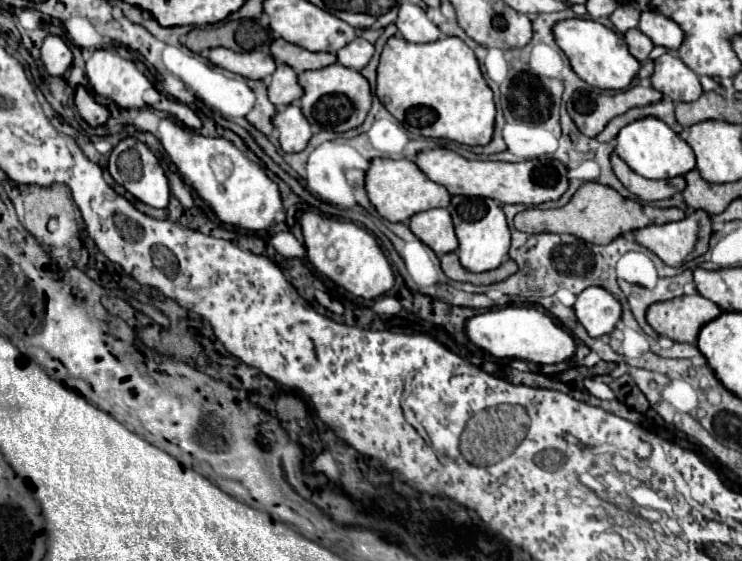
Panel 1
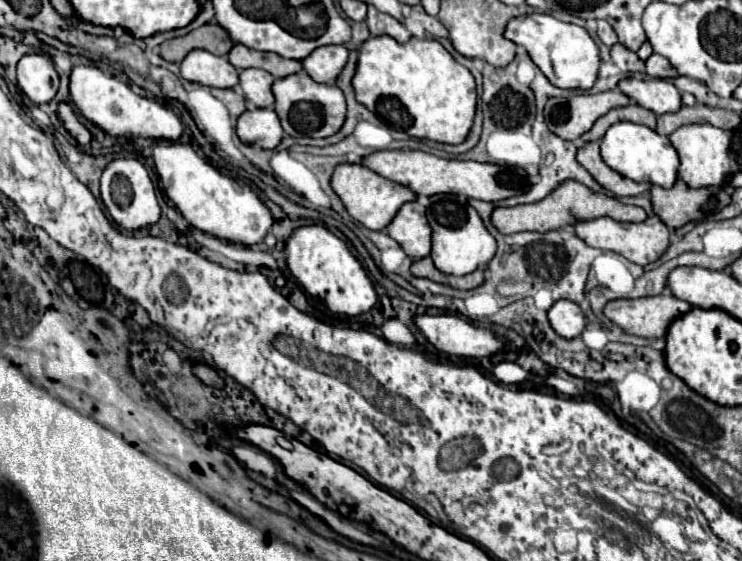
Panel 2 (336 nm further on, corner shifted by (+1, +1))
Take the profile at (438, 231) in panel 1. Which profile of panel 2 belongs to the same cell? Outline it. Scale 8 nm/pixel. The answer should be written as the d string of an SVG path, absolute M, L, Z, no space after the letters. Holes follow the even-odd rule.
M407 202L387 226L387 234L397 240L413 260L431 254L431 226L425 216L425 206L419 202Z

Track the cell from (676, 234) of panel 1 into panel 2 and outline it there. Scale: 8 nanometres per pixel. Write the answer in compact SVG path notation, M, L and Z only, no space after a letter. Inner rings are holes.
M649 216L649 220L645 220L641 224L623 224L623 222L617 222L613 218L583 220L583 222L575 224L575 230L577 230L579 238L583 238L589 246L617 252L617 254L625 256L627 260L641 264L641 266L657 262L657 258L661 258L669 246L669 228L657 220L651 224L651 216Z

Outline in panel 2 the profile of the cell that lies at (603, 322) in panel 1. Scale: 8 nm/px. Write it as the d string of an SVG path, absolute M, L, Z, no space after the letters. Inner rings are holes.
M557 300L549 310L549 322L563 338L577 338L587 326L585 314L581 312L579 304L571 300Z

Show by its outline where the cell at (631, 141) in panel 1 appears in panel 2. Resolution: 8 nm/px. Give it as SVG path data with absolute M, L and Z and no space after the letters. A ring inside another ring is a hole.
M617 122L601 138L601 156L607 166L615 172L631 178L635 182L651 182L663 188L671 188L679 172L679 154L671 146L667 136L659 136L655 130L635 124L635 122Z

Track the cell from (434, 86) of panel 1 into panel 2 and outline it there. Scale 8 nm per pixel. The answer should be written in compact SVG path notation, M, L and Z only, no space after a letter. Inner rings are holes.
M391 36L365 40L359 50L353 88L363 106L381 116L391 128L415 138L461 144L473 126L477 108L475 78L437 40L411 38L405 44L395 42Z

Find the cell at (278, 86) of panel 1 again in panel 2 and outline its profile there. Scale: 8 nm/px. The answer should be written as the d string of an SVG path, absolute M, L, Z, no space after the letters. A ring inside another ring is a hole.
M247 68L239 72L239 86L247 98L247 102L251 100L255 106L259 108L271 108L275 104L275 96L273 96L273 76L267 70L259 70L259 68Z

